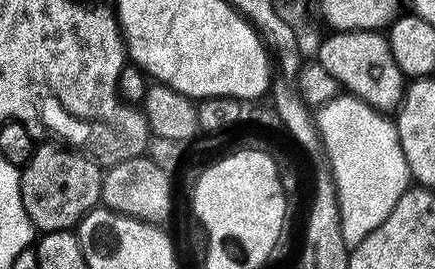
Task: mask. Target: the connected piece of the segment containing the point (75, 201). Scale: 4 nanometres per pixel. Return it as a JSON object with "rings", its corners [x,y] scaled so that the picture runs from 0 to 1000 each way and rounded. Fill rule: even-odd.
{"rings":[[[90,539],[48,636],[55,777],[80,859],[97,870],[177,859],[195,829],[189,822],[200,822],[218,773],[234,762],[237,621],[225,621],[232,613],[195,569],[159,554]]]}

